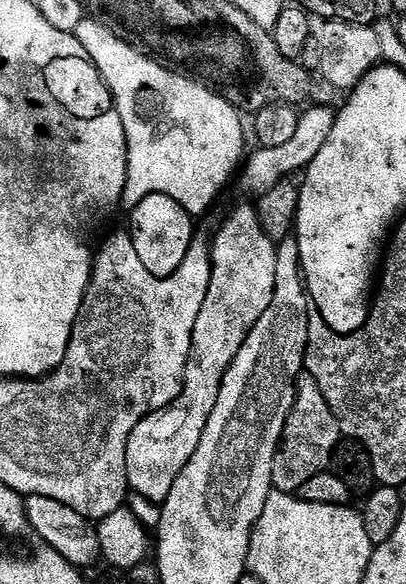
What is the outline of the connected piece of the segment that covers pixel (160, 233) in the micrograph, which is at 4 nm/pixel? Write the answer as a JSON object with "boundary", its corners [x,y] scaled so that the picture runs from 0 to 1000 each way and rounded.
{"boundary":[[[404,332],[367,336],[330,354],[325,366],[333,368],[323,373],[318,399],[337,425],[337,438],[347,438],[355,464],[382,479],[424,476],[456,452],[483,413],[473,368],[463,366],[453,353],[436,349],[436,342]]]}

